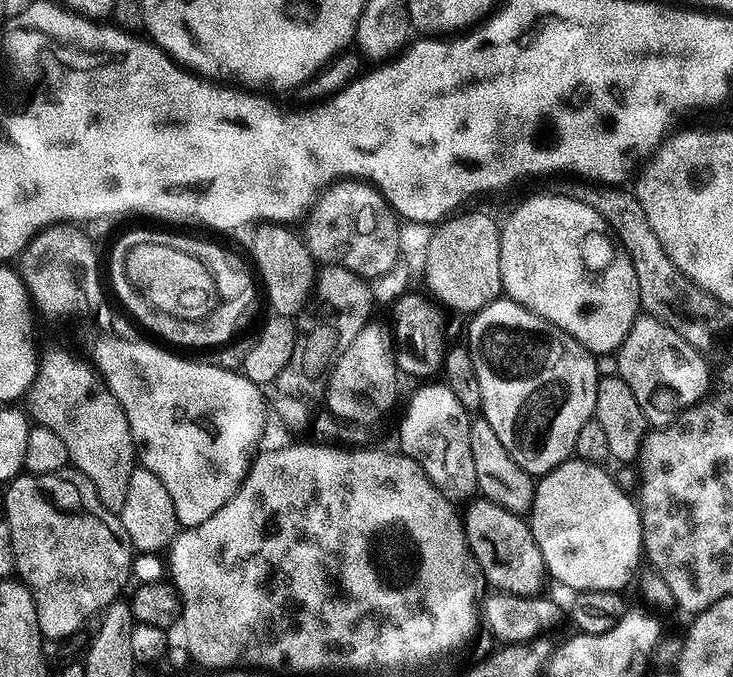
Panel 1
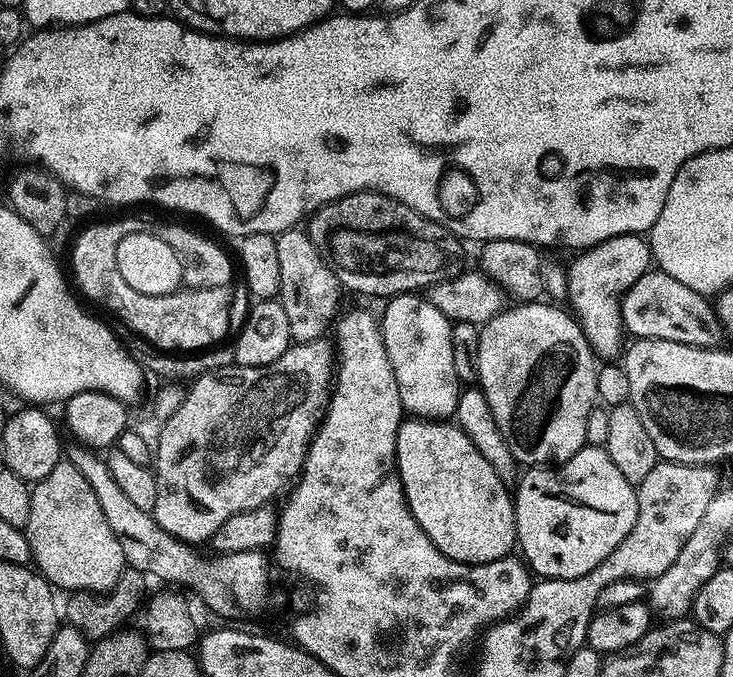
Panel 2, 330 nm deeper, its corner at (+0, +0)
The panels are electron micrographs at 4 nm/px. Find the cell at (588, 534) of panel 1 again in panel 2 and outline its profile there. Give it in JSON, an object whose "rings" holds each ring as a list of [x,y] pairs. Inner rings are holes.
{"rings":[[[585,446],[574,458],[555,466],[532,466],[519,477],[514,488],[516,505],[516,542],[518,552],[537,577],[546,580],[569,580],[590,574],[634,530],[638,518],[636,488],[610,462],[608,453],[600,446]]]}

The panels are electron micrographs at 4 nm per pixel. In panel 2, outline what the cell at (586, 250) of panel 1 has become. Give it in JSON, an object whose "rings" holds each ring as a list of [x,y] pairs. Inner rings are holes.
{"rings":[[[634,232],[615,236],[593,248],[585,248],[571,261],[568,268],[570,305],[588,339],[588,345],[597,357],[621,355],[620,336],[624,332],[621,299],[630,286],[642,278],[642,274],[649,272],[653,264],[652,247],[643,235]]]}

